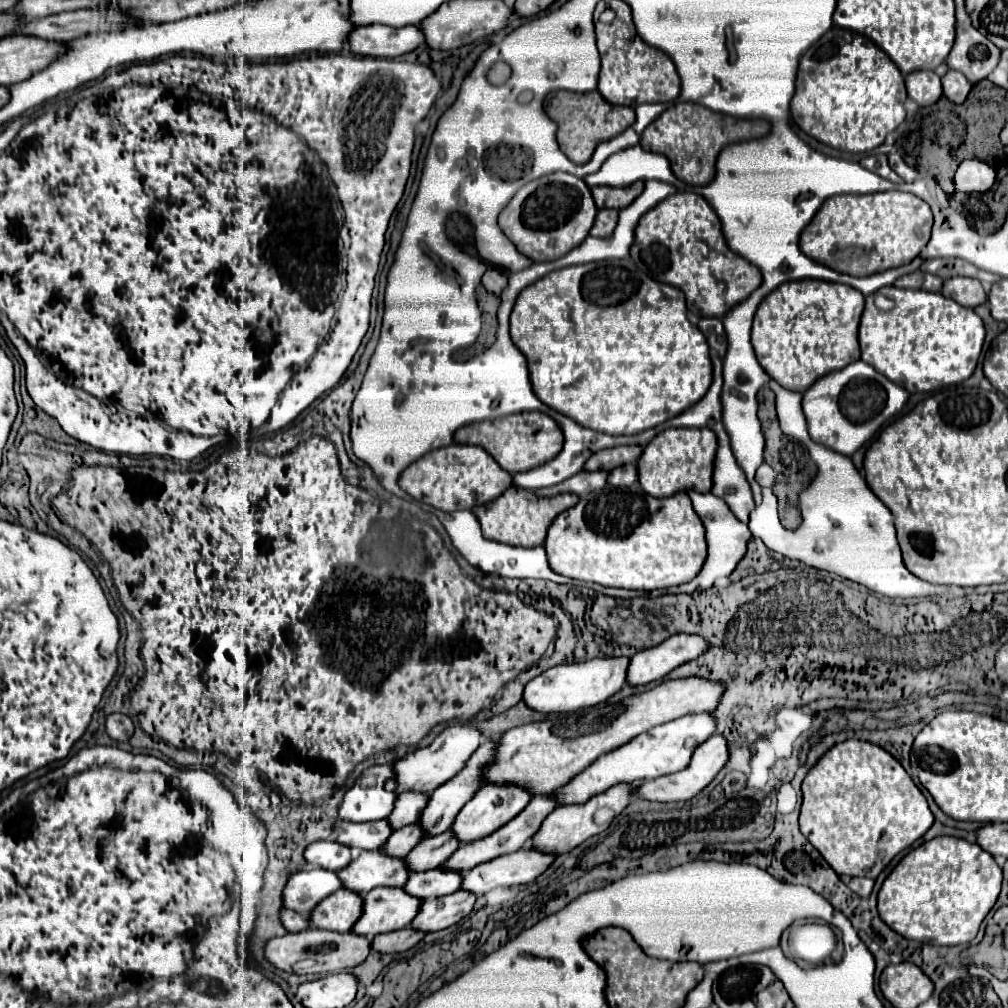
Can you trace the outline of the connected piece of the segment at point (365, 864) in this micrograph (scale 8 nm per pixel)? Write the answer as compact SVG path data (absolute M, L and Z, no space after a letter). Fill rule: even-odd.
M363 851L337 875L345 889L363 895L381 885L403 887L409 877L409 871L401 859L383 857L379 851Z

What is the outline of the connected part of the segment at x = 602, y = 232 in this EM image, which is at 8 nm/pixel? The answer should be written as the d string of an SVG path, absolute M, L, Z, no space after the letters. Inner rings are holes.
M599 209L591 227L593 237L609 237L617 225L617 209Z

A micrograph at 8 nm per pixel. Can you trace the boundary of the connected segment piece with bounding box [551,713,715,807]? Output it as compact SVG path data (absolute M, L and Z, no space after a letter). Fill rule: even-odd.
M711 713L687 715L681 719L669 721L667 725L659 725L655 729L649 729L649 731L637 735L635 739L631 739L629 743L617 747L615 751L601 755L585 771L581 771L577 777L573 777L567 785L555 789L551 793L551 797L555 797L555 803L561 807L579 805L579 803L585 803L599 793L605 793L609 787L619 785L619 783L637 783L637 781L677 773L691 759L695 745L699 745L701 741L711 737L713 731L715 731L715 719L711 717Z

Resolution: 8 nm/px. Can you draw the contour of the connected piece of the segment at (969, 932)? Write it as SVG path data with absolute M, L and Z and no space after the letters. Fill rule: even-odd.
M938 836L905 855L877 895L879 917L905 939L931 945L971 943L1001 891L1001 867L979 845Z

